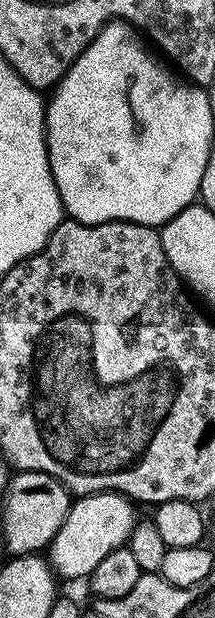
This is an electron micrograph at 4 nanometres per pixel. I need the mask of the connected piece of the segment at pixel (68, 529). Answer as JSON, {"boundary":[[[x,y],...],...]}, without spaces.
{"boundary":[[[100,491],[94,495],[80,496],[70,506],[65,524],[48,548],[47,555],[54,572],[62,580],[84,580],[95,569],[95,565],[99,565],[99,561],[107,557],[107,553],[126,546],[139,519],[132,506],[134,507],[134,504],[126,496],[118,495],[115,491]]]}

